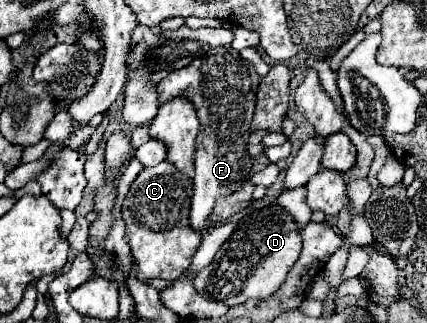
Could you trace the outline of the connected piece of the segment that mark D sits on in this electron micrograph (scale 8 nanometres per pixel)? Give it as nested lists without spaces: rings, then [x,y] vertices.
[[[276,203],[248,213],[232,239],[222,245],[214,261],[194,277],[194,289],[210,301],[236,307],[248,299],[270,297],[286,279],[290,267],[300,257],[302,237],[294,219]]]

